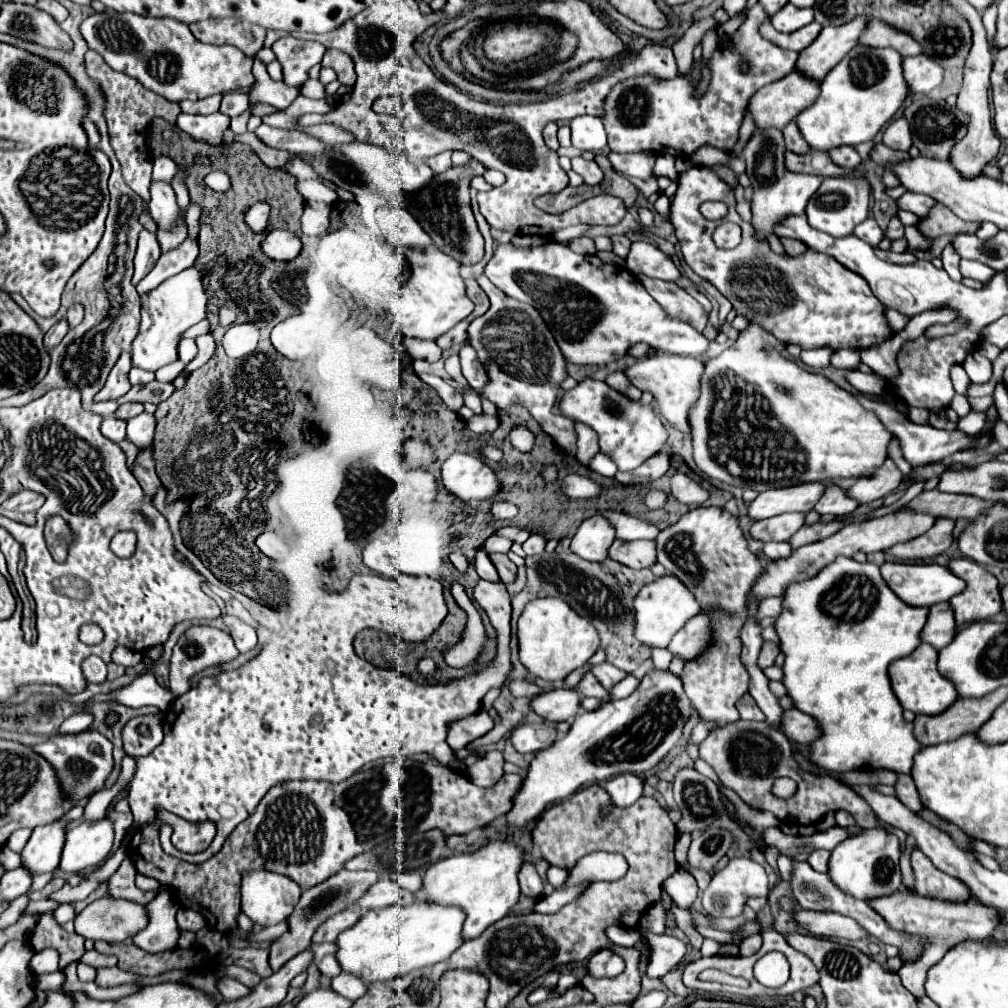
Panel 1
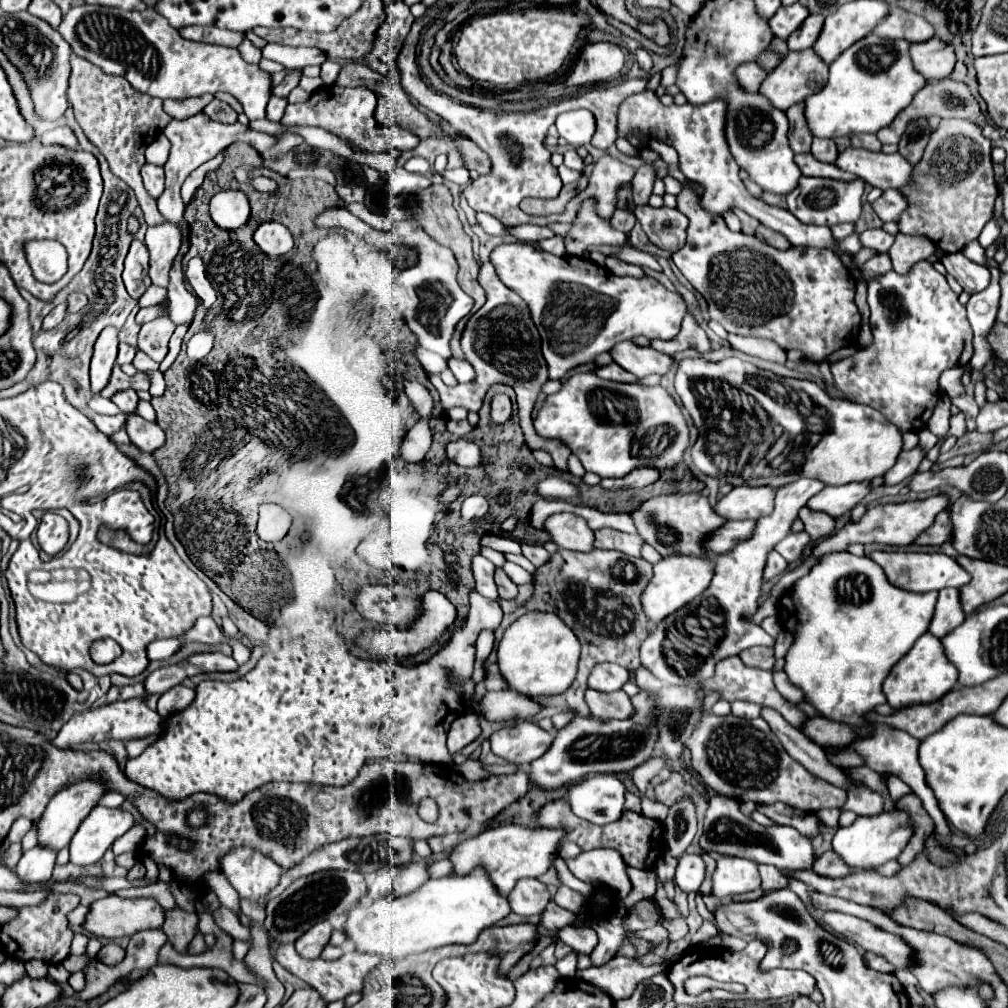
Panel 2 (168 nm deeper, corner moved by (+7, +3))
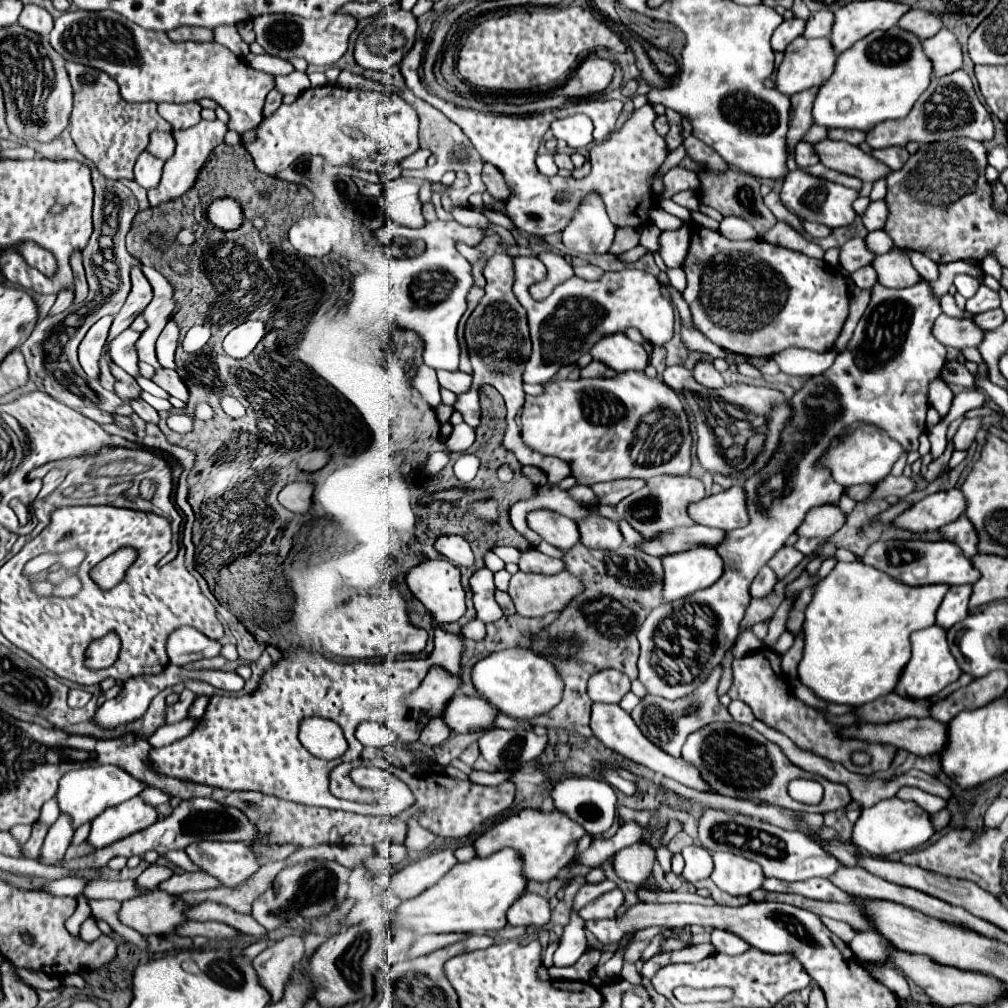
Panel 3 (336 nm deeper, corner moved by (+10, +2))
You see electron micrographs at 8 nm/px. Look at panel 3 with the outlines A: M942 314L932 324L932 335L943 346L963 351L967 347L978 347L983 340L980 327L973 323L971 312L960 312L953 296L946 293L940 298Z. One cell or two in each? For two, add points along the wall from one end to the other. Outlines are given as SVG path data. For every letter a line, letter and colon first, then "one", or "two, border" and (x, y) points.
A: two, border (942, 314), (957, 317), (971, 319)

